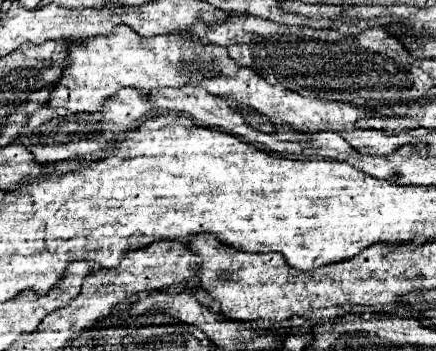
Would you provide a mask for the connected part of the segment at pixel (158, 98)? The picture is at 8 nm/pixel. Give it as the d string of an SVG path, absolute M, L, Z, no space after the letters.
M185 85L185 87L179 87L179 89L159 89L159 91L149 91L147 97L151 99L153 105L157 105L159 109L167 109L167 111L177 111L181 115L187 115L191 117L197 125L203 125L203 127L211 127L211 129L219 129L223 133L229 133L229 135L235 135L235 137L241 137L243 141L247 143L261 143L265 145L267 149L265 151L279 151L279 139L277 135L267 135L267 133L261 133L253 127L249 127L245 123L245 119L239 117L239 113L231 111L227 107L227 101L221 99L221 97L215 97L215 95L209 95L203 87L191 87L191 85Z

